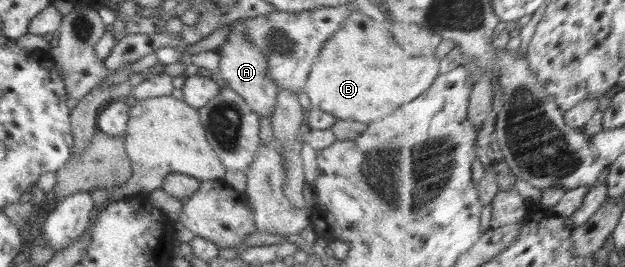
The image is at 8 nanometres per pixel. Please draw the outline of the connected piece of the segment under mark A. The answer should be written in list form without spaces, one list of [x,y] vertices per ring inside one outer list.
[[[238,22],[233,23],[233,29],[218,52],[220,77],[250,105],[251,113],[259,115],[259,119],[273,115],[279,89],[275,80],[268,74],[266,57],[242,34]]]

